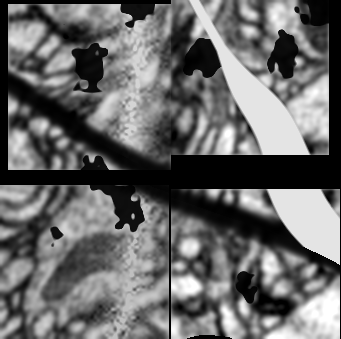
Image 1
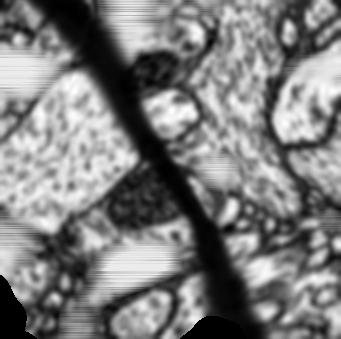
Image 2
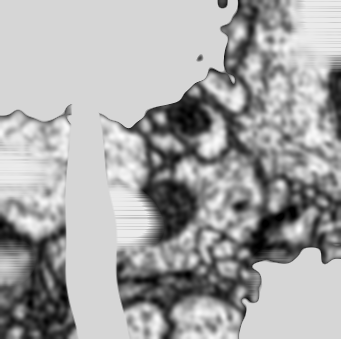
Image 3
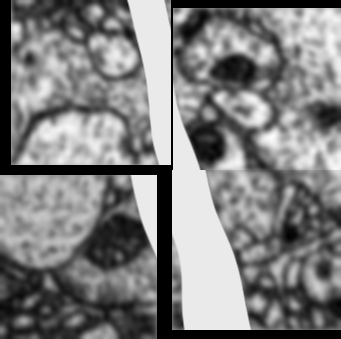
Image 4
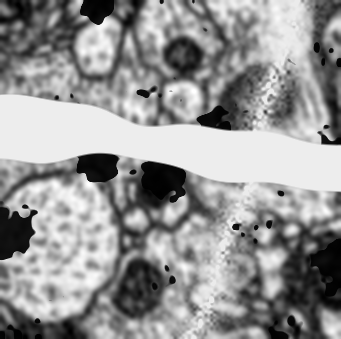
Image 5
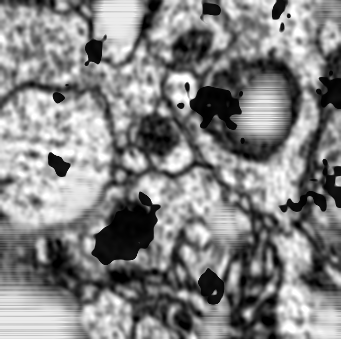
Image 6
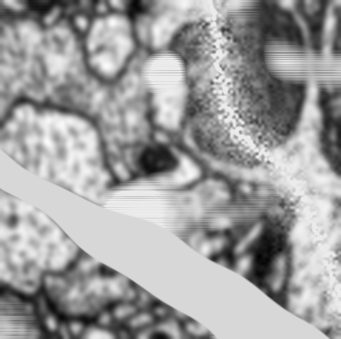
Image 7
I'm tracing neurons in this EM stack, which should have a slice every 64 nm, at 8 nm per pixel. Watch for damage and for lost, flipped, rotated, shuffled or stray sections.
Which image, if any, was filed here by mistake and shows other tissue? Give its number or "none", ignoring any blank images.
1

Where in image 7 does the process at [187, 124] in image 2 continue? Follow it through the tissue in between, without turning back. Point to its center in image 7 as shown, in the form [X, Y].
[169, 106]

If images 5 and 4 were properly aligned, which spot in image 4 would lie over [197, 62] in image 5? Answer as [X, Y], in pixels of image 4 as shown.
[251, 75]

